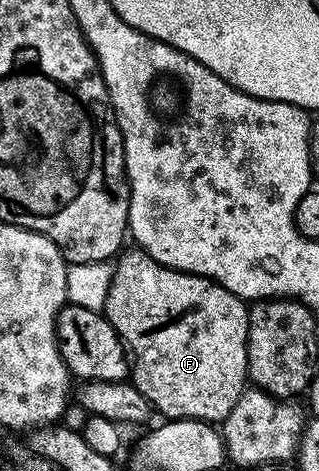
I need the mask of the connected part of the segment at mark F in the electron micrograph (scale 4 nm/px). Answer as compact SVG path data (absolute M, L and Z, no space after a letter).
M134 249L118 256L111 272L111 284L107 300L103 306L103 311L107 320L115 326L115 332L124 344L129 348L133 356L133 385L151 402L152 408L156 412L163 414L164 420L168 419L202 419L204 421L222 421L229 417L233 405L243 395L248 386L247 378L247 334L249 333L249 310L248 304L242 299L238 299L233 293L229 293L221 284L214 281L204 281L198 275L189 275L185 271L174 271L172 267L161 265L153 257L149 257L142 249Z

